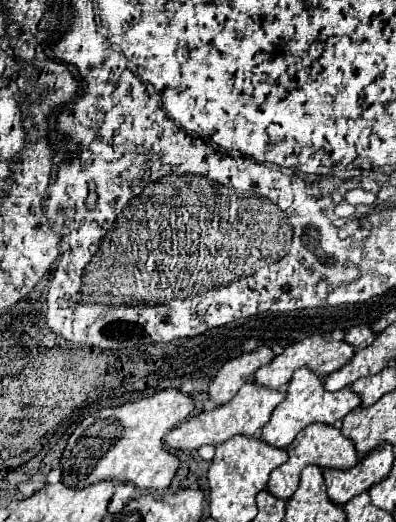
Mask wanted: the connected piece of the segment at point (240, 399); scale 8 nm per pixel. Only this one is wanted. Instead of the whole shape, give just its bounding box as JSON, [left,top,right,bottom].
[164,382,286,450]

